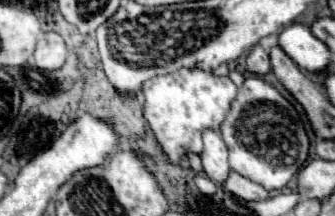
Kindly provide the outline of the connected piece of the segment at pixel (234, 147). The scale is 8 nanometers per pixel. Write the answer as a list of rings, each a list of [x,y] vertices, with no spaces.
[[[257,76],[245,78],[221,126],[221,134],[229,148],[231,170],[261,184],[267,190],[285,188],[307,160],[309,138],[297,110],[273,86]]]

